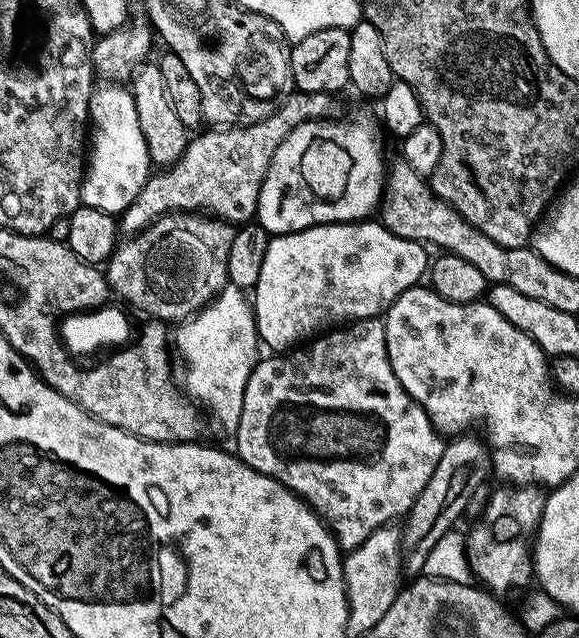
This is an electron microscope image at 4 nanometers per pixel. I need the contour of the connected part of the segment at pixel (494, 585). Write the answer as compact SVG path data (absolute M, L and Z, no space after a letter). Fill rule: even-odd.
M516 485L498 489L486 501L482 509L482 518L465 534L466 558L470 561L470 572L479 577L481 588L494 595L514 593L517 589L525 590L526 584L534 577L534 559L532 556L531 538L537 534L538 525L542 522L542 512L546 506L546 497L541 488L533 485Z

